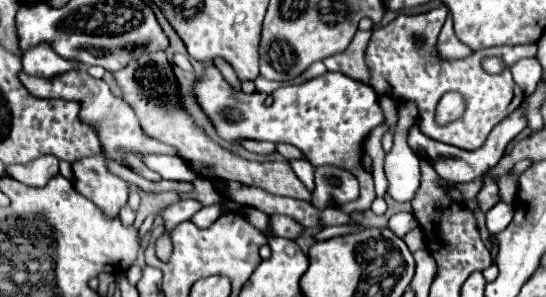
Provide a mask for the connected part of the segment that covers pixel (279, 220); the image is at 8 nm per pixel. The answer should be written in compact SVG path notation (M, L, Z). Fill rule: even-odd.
M283 215L270 216L270 225L280 225L280 237L290 240L294 240L296 235L300 235L304 231L302 225L296 225L296 221Z

